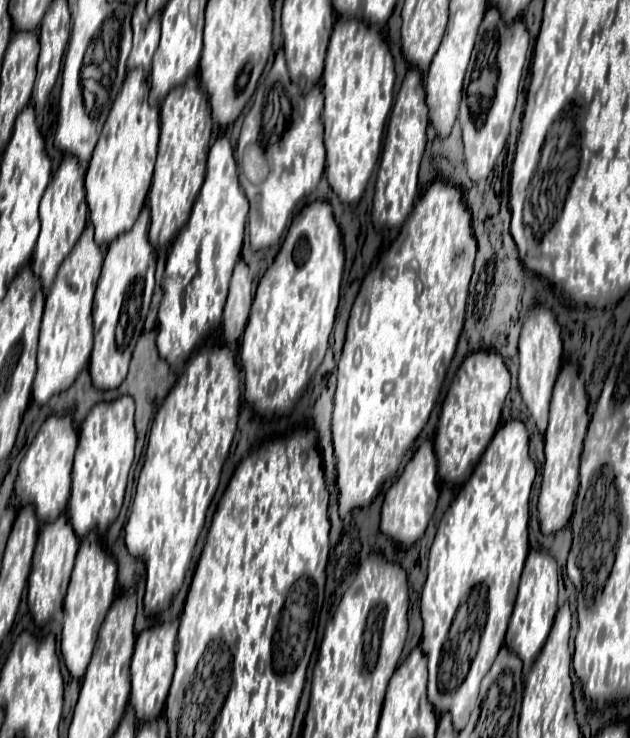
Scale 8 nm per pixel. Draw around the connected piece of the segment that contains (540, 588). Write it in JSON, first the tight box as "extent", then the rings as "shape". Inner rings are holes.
{"extent":[506,553,558,673],"shape":[[[528,553],[526,563],[524,563],[524,571],[520,577],[514,613],[510,617],[510,625],[506,631],[506,645],[522,659],[524,673],[530,669],[532,661],[540,653],[540,649],[550,633],[556,609],[558,609],[558,567],[556,567],[556,561],[552,555]]]}

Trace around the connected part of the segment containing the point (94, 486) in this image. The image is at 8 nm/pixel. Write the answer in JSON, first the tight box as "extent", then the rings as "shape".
{"extent":[68,395,136,537],"shape":[[[124,395],[118,397],[116,401],[102,401],[96,403],[86,419],[80,425],[80,441],[74,457],[74,469],[72,469],[72,497],[68,503],[68,519],[70,525],[74,527],[78,537],[84,537],[90,531],[106,533],[108,525],[118,517],[122,501],[124,501],[124,491],[126,491],[126,481],[128,481],[128,471],[132,467],[134,459],[134,443],[136,443],[136,431],[134,431],[134,399]]]}

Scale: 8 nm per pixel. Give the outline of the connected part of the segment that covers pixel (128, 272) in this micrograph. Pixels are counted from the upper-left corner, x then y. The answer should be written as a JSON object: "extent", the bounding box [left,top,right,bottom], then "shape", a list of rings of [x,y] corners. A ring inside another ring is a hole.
{"extent":[90,205,154,389],"shape":[[[144,205],[144,209],[140,211],[140,217],[136,219],[132,231],[122,233],[118,239],[114,239],[108,245],[108,253],[104,257],[104,265],[102,265],[102,275],[98,281],[98,289],[96,289],[96,297],[94,297],[94,307],[92,307],[92,317],[94,317],[94,349],[90,355],[90,375],[92,375],[92,383],[98,389],[116,389],[122,379],[126,377],[128,371],[128,361],[130,361],[133,350],[132,343],[128,345],[120,355],[118,347],[116,347],[116,325],[120,319],[120,309],[124,305],[124,297],[126,297],[126,289],[130,287],[130,283],[136,277],[144,277],[146,269],[148,269],[148,261],[154,253],[150,239],[148,239],[148,225],[150,225],[150,213],[148,207]]]}

